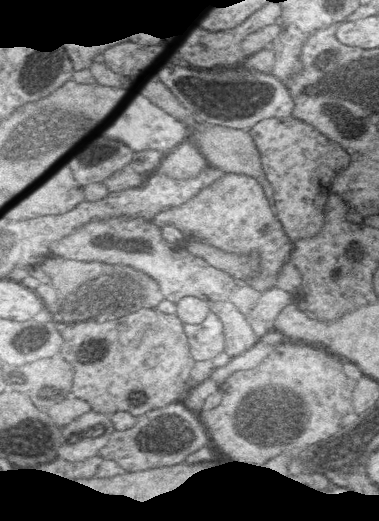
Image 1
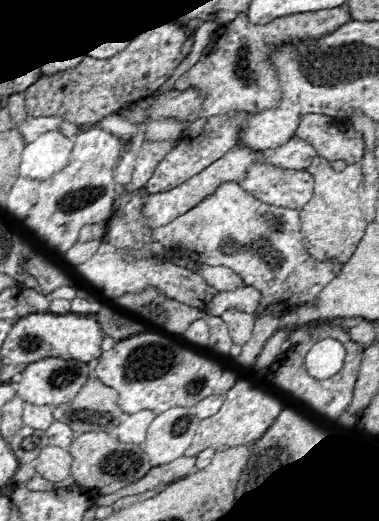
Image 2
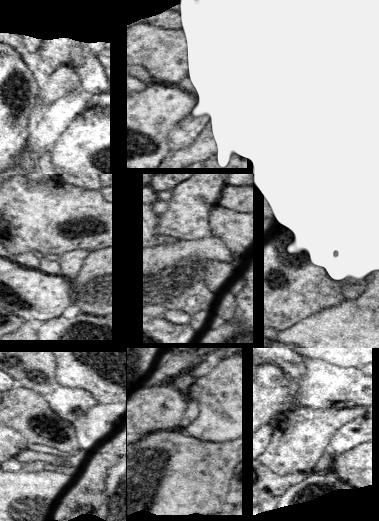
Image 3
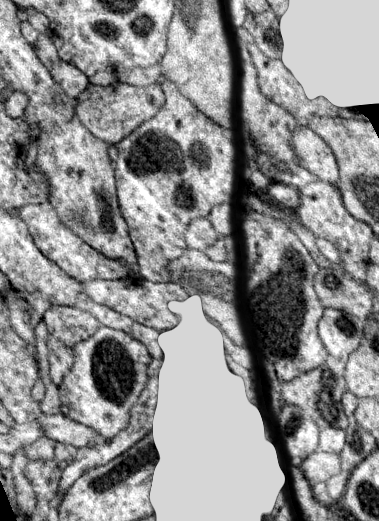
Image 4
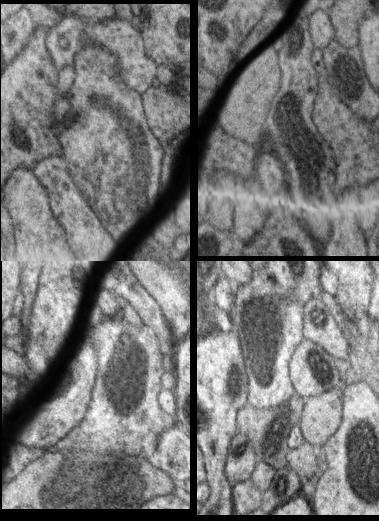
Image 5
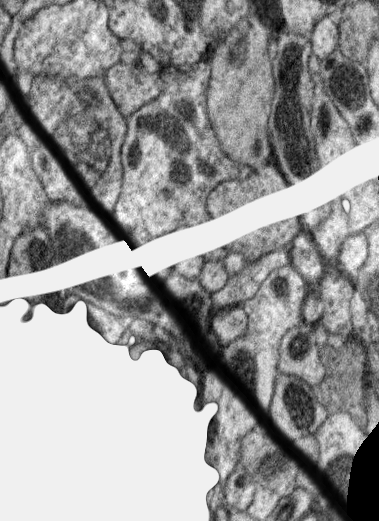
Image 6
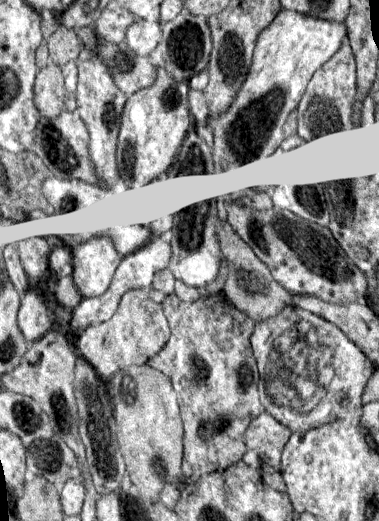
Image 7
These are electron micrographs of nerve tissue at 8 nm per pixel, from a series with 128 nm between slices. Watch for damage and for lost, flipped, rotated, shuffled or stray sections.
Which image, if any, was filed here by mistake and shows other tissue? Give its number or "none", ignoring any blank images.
none

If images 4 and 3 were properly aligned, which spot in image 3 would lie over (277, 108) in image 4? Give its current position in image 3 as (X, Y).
(274, 408)

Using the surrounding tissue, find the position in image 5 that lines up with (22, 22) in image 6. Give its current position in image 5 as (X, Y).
(43, 34)

